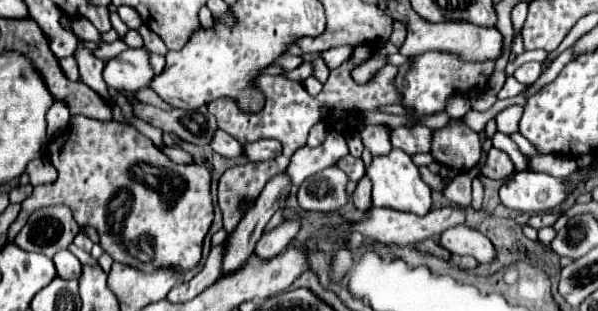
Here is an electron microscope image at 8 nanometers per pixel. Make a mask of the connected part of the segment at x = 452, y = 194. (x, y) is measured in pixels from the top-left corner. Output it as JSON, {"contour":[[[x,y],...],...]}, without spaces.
{"contour":[[[482,149],[482,159],[477,166],[468,170],[468,172],[464,172],[464,174],[460,174],[460,176],[456,176],[456,178],[450,182],[450,186],[444,190],[444,196],[446,196],[452,204],[458,204],[458,206],[462,206],[462,208],[470,206],[470,202],[472,202],[472,178],[479,174],[480,166],[486,161],[486,156],[487,154]]]}

